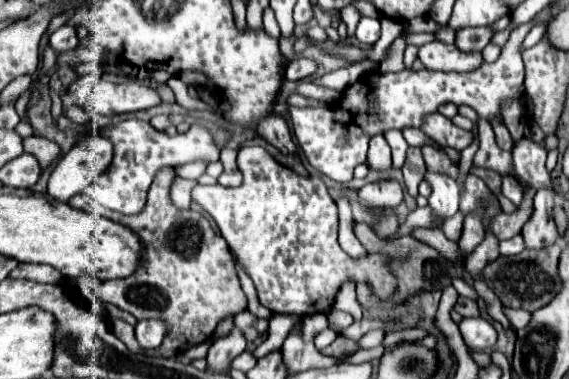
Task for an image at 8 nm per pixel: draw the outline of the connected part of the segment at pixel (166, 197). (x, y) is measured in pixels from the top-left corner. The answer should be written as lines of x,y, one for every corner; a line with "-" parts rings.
160,169
160,173
156,173
156,181
152,181
152,185
150,185
148,203
140,215
126,217
126,215
114,213
110,209
100,209
100,213
98,213
100,217
106,217
114,223
130,227
142,239
142,245
144,245
148,257
144,255
144,265
140,265
140,269
136,269
136,273
130,275
128,279
94,281
94,285
92,285
96,295
104,303
112,303
112,305
120,307
122,311
132,313
138,321
140,319
164,321
168,325
168,337
164,339
164,345
160,347
160,355
164,355
164,357
174,357
176,353
186,351
190,345
208,341
210,335
214,333
216,325
224,317
236,315
236,311
246,309
246,295
244,295
240,281
236,277
236,271
232,265
232,255
226,245
226,239
216,233
210,219
206,219
206,215
202,215
194,209
182,211
182,209
174,207
174,203
170,199
170,185
174,183
174,179
176,179
174,169

